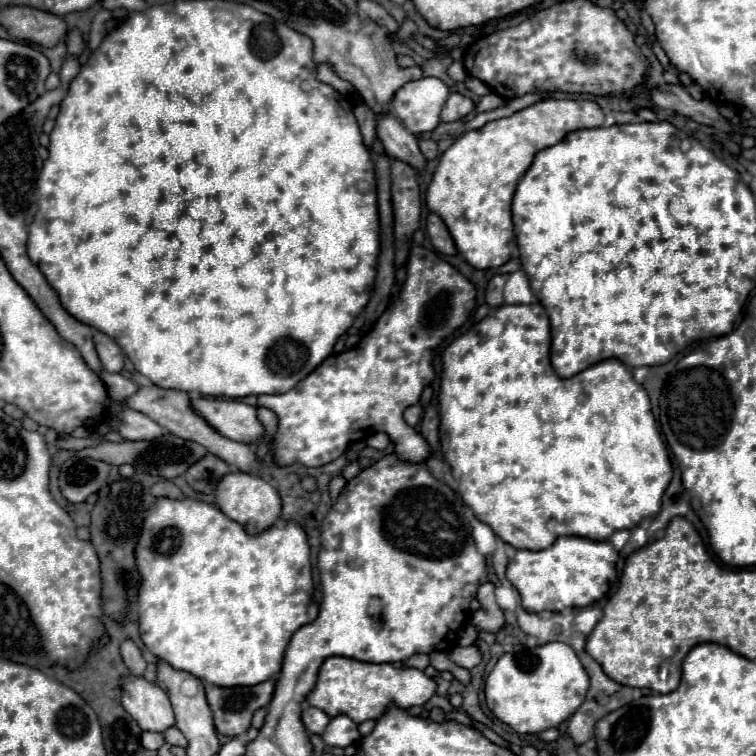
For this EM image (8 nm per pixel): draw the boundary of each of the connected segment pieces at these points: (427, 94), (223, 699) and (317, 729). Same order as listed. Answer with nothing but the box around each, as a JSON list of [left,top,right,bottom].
[[392,78,450,132],[206,680,274,736],[302,706,330,734]]

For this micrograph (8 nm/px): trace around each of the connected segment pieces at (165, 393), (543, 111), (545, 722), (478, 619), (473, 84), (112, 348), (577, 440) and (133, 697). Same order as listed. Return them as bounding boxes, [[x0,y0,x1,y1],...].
[[126,386,258,472],[426,98,604,270],[486,642,588,734],[472,582,504,632],[464,76,490,96],[94,332,124,372],[440,304,672,563],[122,674,174,732]]

